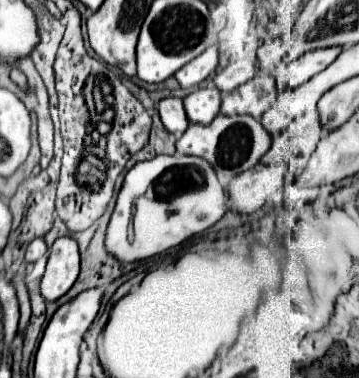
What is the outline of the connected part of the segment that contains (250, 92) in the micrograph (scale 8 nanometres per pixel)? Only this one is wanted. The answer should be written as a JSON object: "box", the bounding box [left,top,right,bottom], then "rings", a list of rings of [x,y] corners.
{"box":[221,76,275,118],"rings":[[[255,76],[253,80],[235,88],[231,94],[223,96],[221,114],[251,114],[261,118],[261,114],[275,102],[275,96],[275,80],[271,76]]]}

